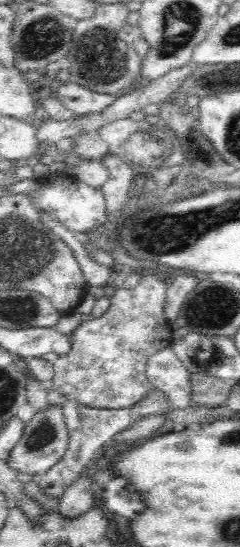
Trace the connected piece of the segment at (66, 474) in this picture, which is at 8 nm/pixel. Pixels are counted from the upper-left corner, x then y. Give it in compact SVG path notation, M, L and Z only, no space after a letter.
M153 386L148 391L142 400L136 402L132 406L116 410L98 410L82 406L79 404L78 408L81 414L88 415L86 419L79 419L77 421L76 430L69 433L69 445L60 462L57 462L46 474L38 478L42 493L48 496L58 497L72 484L74 479L77 479L90 464L90 460L94 458L94 454L98 450L110 442L122 429L125 429L132 421L143 419L144 416L156 414L155 412L161 411L165 407L165 396L156 390Z

